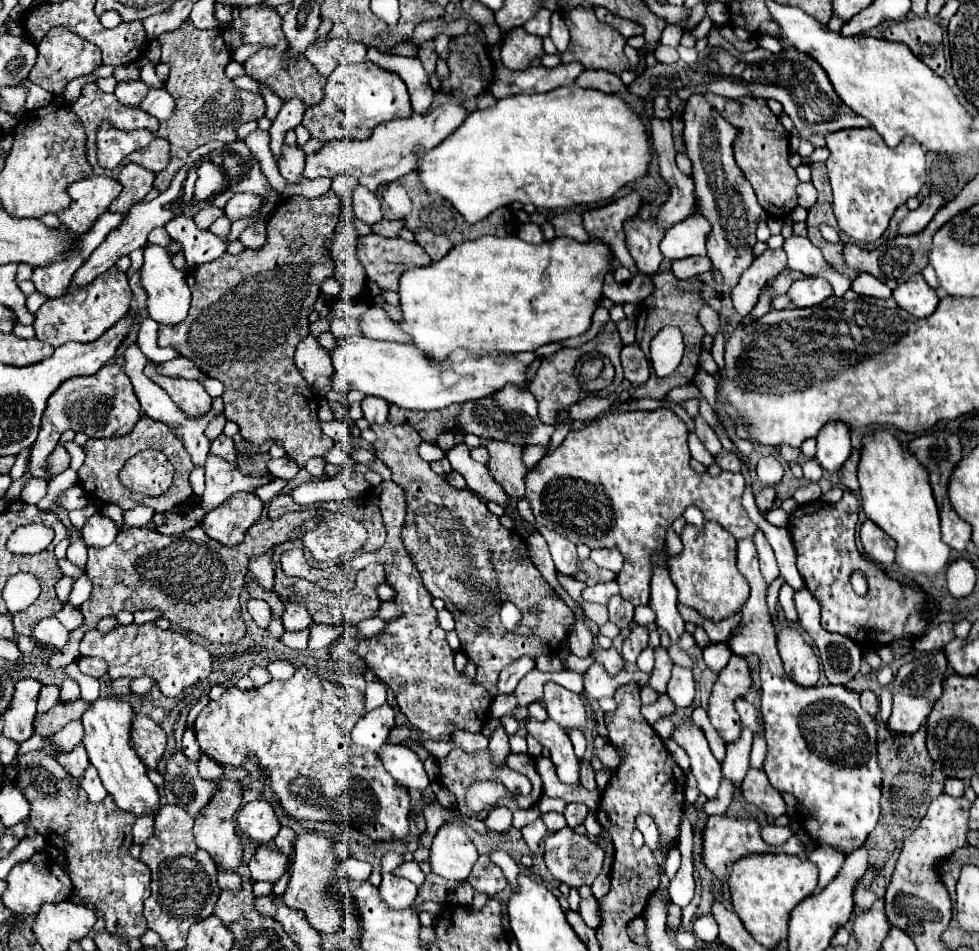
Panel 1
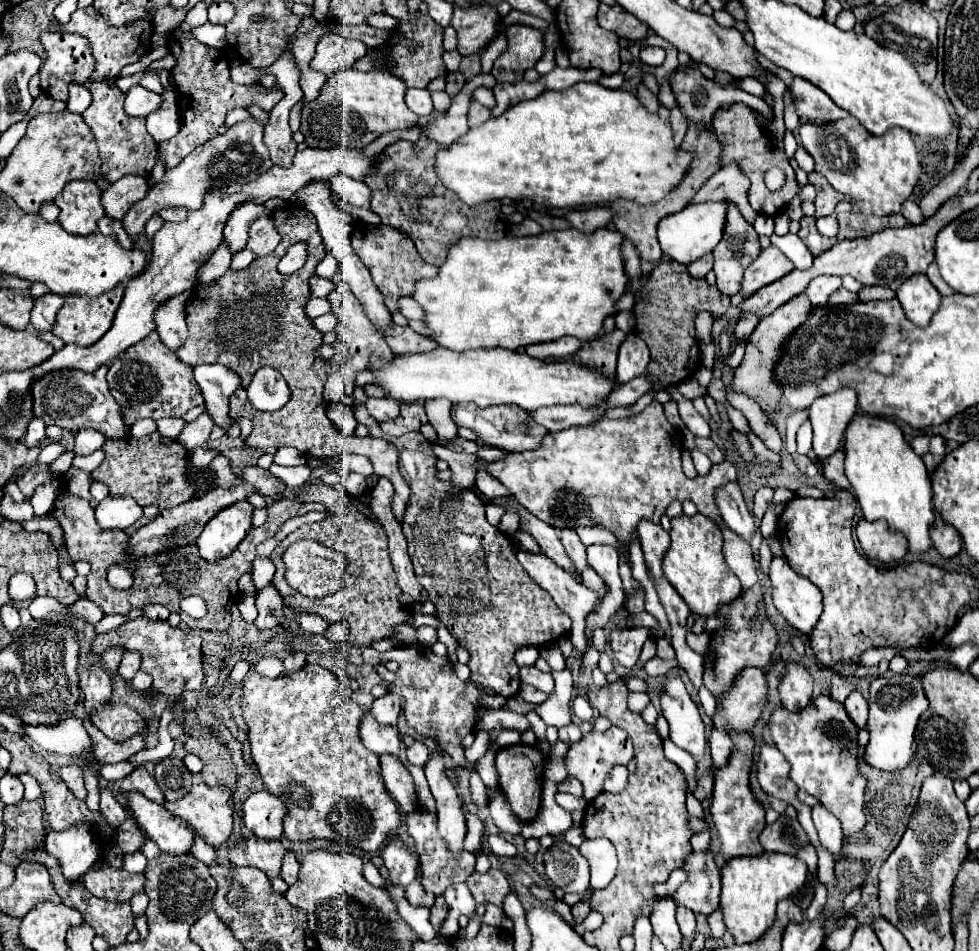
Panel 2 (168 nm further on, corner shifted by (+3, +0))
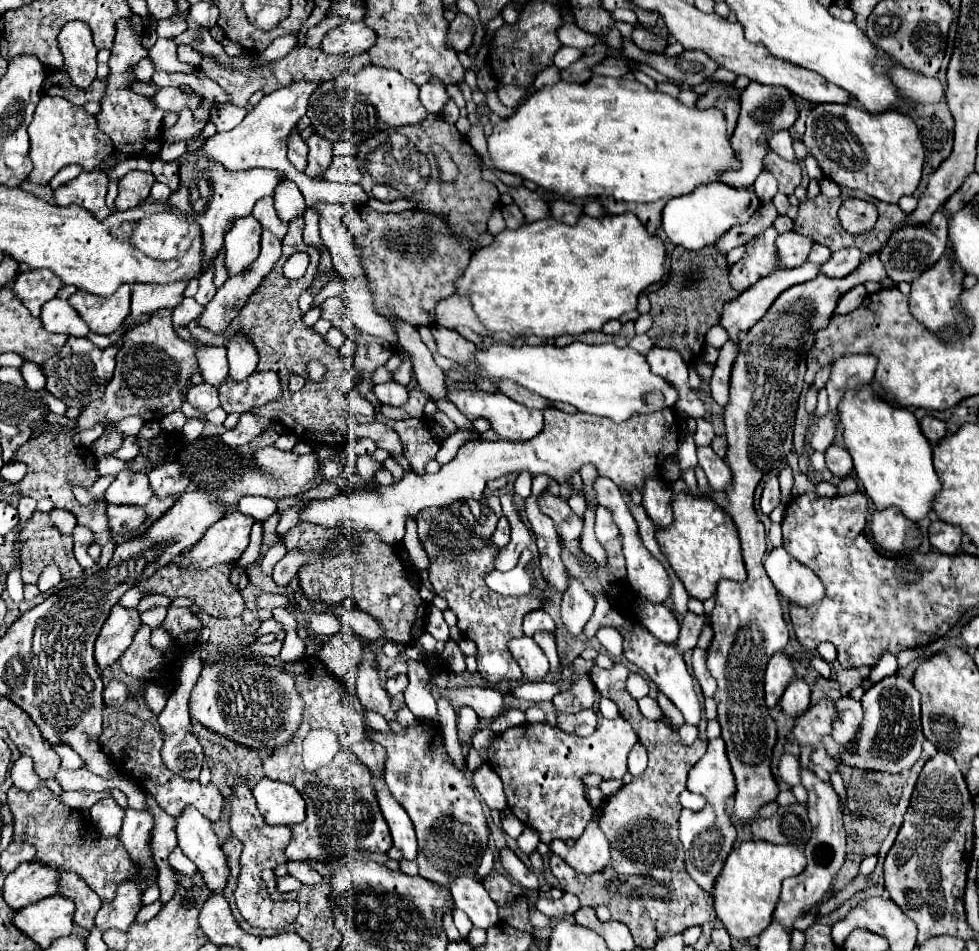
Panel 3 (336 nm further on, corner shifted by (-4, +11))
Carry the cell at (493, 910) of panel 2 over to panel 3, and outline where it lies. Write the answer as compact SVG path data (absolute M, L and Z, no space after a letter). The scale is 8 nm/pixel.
M460 876L450 884L450 892L454 896L456 908L460 908L474 926L490 928L498 924L498 906L492 902L488 892L474 876Z

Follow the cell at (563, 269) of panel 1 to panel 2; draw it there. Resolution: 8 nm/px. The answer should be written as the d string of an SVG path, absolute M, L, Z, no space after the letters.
M577 229L545 231L535 237L503 237L499 241L463 237L449 249L439 275L435 279L419 279L411 297L425 311L423 325L433 333L433 341L451 351L477 347L505 347L515 351L565 335L591 341L601 331L603 319L615 313L613 305L629 283L621 261L621 239L619 231L609 229L597 229L591 235Z

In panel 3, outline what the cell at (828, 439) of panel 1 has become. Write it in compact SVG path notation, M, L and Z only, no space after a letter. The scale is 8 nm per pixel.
M856 354L856 356L842 356L832 364L832 374L826 382L828 402L832 412L838 412L838 404L842 394L858 384L870 384L874 378L876 358L872 354Z

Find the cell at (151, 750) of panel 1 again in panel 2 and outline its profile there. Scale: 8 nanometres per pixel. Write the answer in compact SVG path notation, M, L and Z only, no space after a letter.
M109 703L93 715L93 723L113 741L123 743L139 733L149 735L149 723L125 703Z

